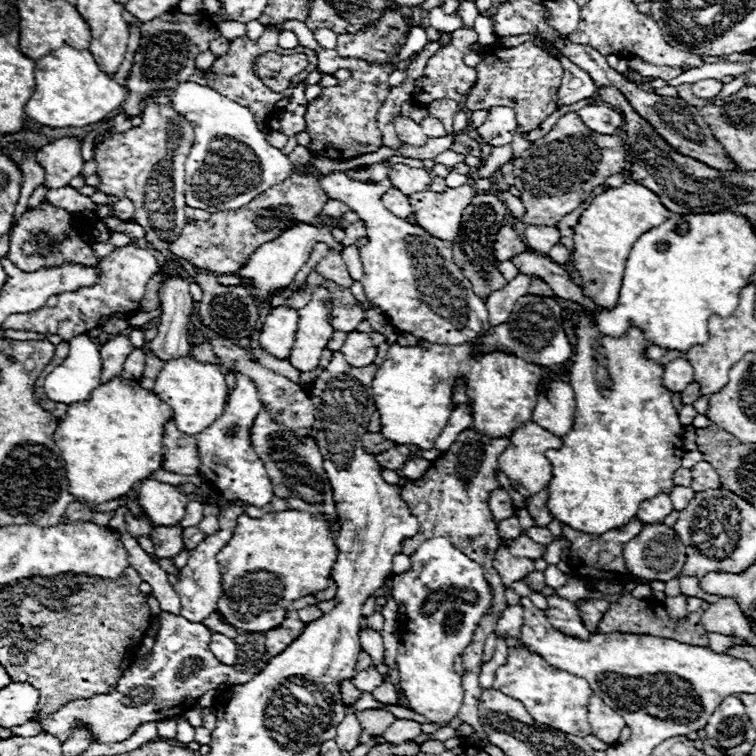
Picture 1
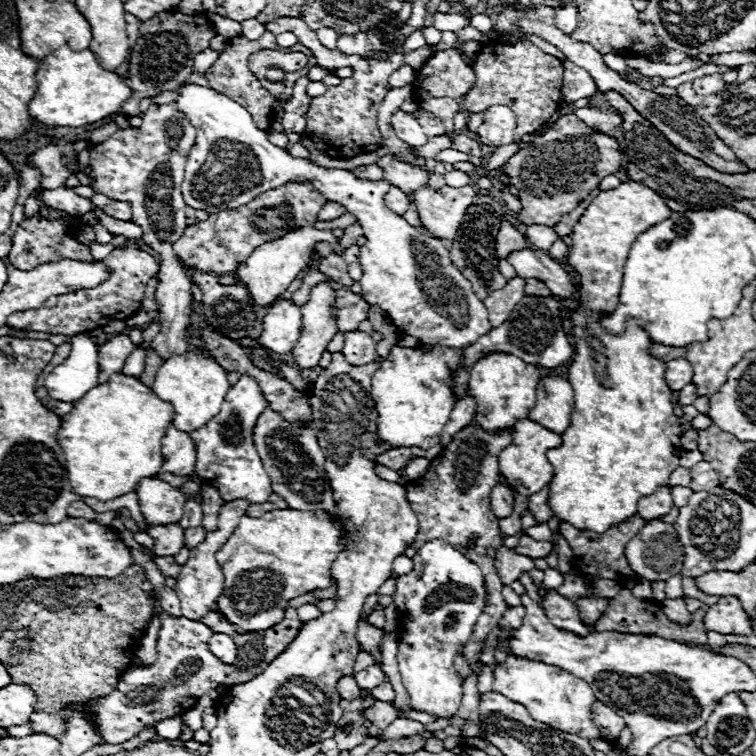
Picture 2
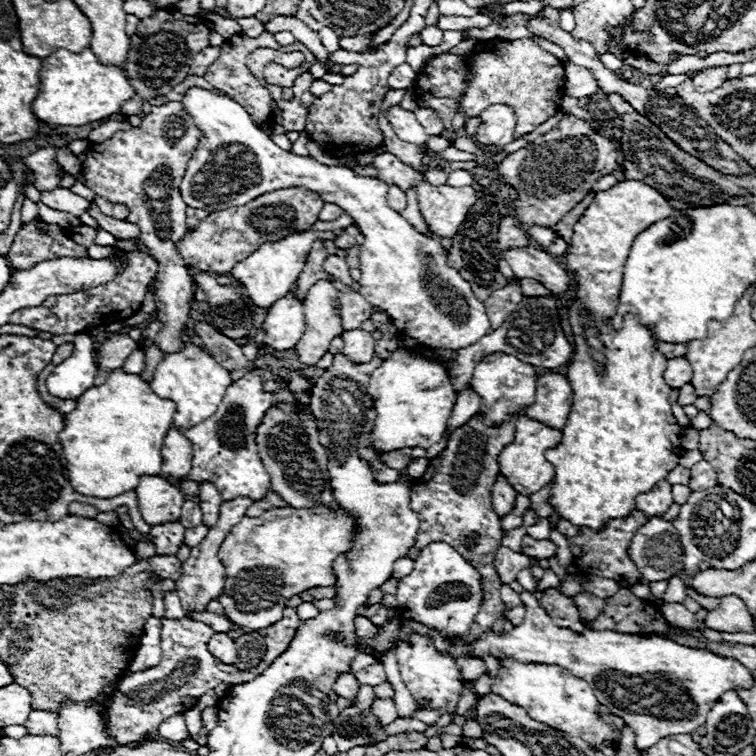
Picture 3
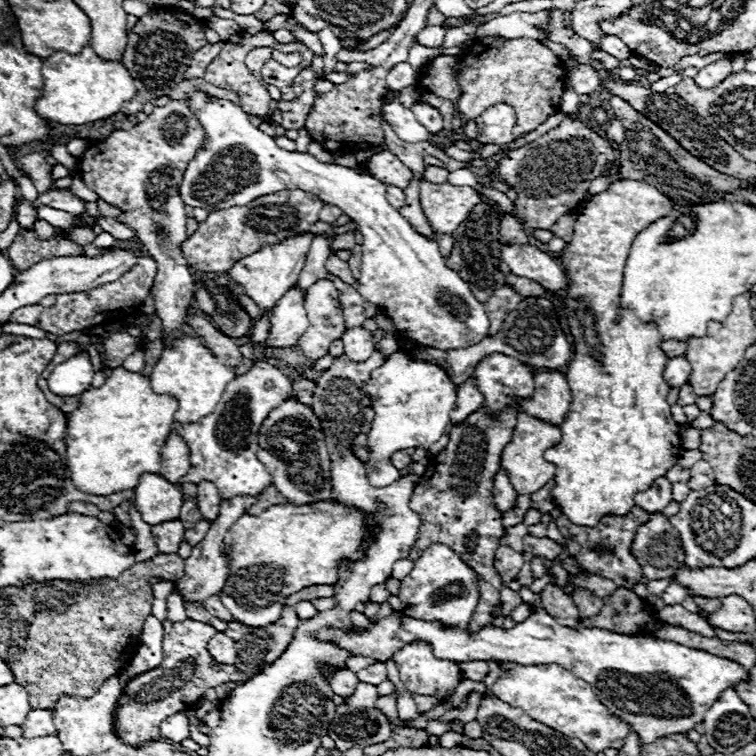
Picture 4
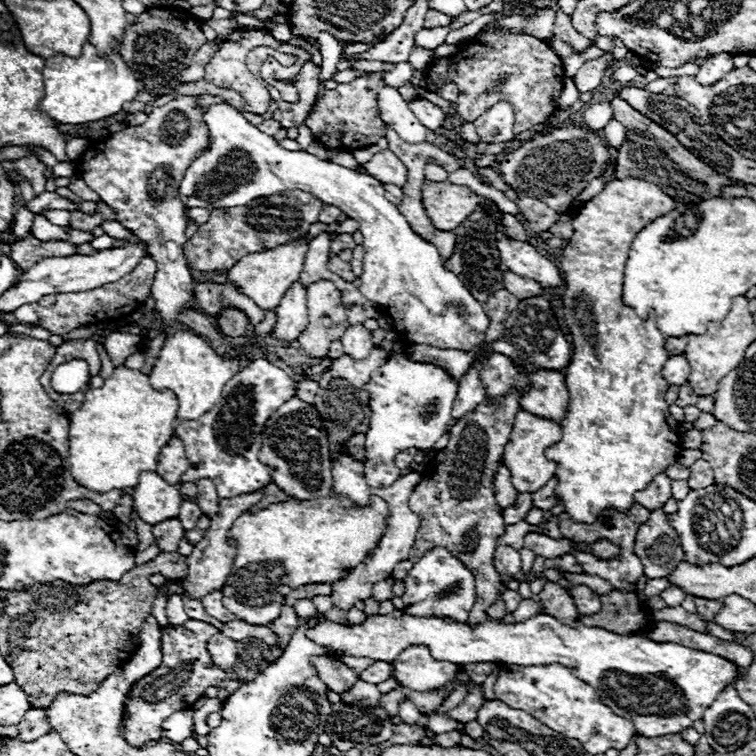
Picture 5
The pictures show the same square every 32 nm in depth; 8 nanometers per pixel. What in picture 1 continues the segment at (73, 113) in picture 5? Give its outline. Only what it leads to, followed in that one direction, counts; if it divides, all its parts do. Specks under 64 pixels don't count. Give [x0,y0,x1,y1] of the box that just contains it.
[24,48,128,128]

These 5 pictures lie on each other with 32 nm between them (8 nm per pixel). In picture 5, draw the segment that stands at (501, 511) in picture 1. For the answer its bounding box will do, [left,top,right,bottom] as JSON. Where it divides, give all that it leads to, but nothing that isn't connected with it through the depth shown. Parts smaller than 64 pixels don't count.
[494,466,518,510]

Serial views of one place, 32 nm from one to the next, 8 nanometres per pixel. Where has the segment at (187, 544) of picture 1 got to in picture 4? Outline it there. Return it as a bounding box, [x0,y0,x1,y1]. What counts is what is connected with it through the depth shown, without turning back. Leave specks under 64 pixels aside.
[184,520,210,546]

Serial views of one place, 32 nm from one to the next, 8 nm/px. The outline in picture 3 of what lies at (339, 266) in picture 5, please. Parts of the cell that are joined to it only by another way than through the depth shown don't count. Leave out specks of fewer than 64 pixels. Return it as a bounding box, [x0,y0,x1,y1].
[322,254,354,286]

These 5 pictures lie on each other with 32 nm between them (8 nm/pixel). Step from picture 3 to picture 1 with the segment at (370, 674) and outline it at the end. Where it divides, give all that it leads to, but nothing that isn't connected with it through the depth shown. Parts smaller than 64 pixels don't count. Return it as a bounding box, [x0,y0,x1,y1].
[354,666,384,692]

